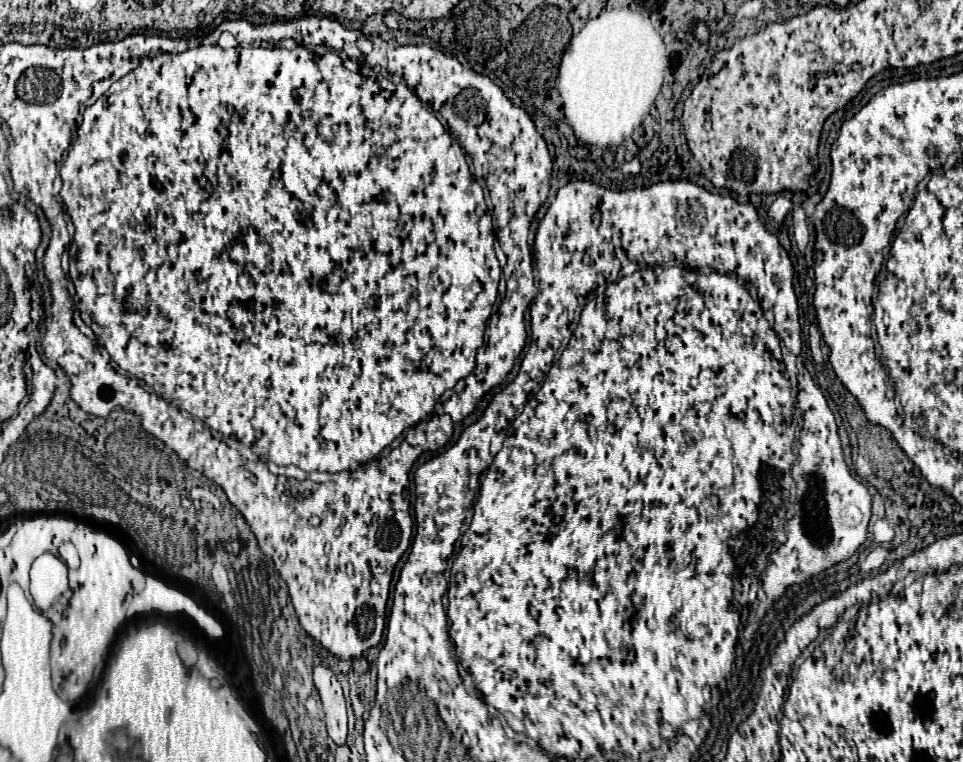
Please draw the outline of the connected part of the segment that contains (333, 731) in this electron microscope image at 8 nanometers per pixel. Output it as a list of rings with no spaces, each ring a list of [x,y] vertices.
[[[315,666],[313,680],[323,700],[327,734],[337,746],[345,746],[347,744],[347,710],[345,710],[345,698],[337,682],[337,676],[327,666]]]

